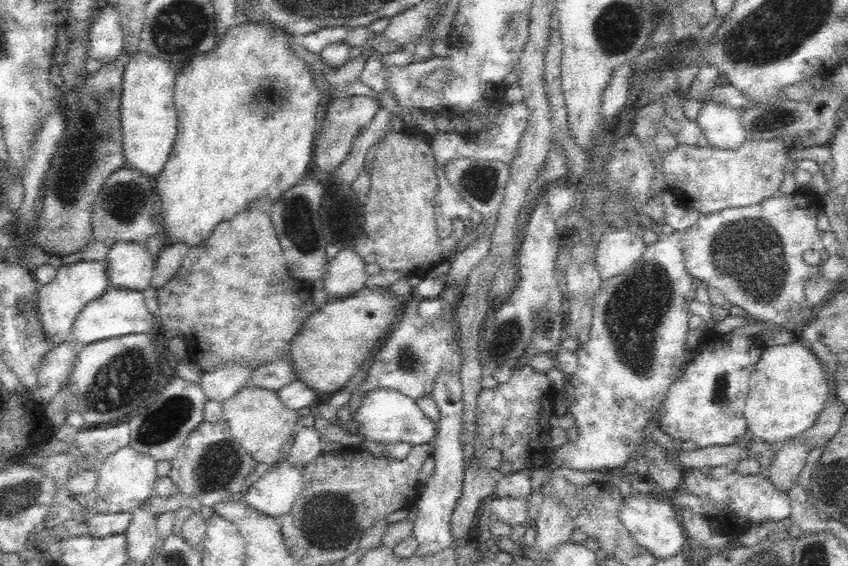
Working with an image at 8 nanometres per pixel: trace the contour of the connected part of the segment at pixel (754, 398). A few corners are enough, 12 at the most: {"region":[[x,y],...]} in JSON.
{"region":[[806,344],[766,348],[744,420],[756,444],[808,432],[830,374]]}

